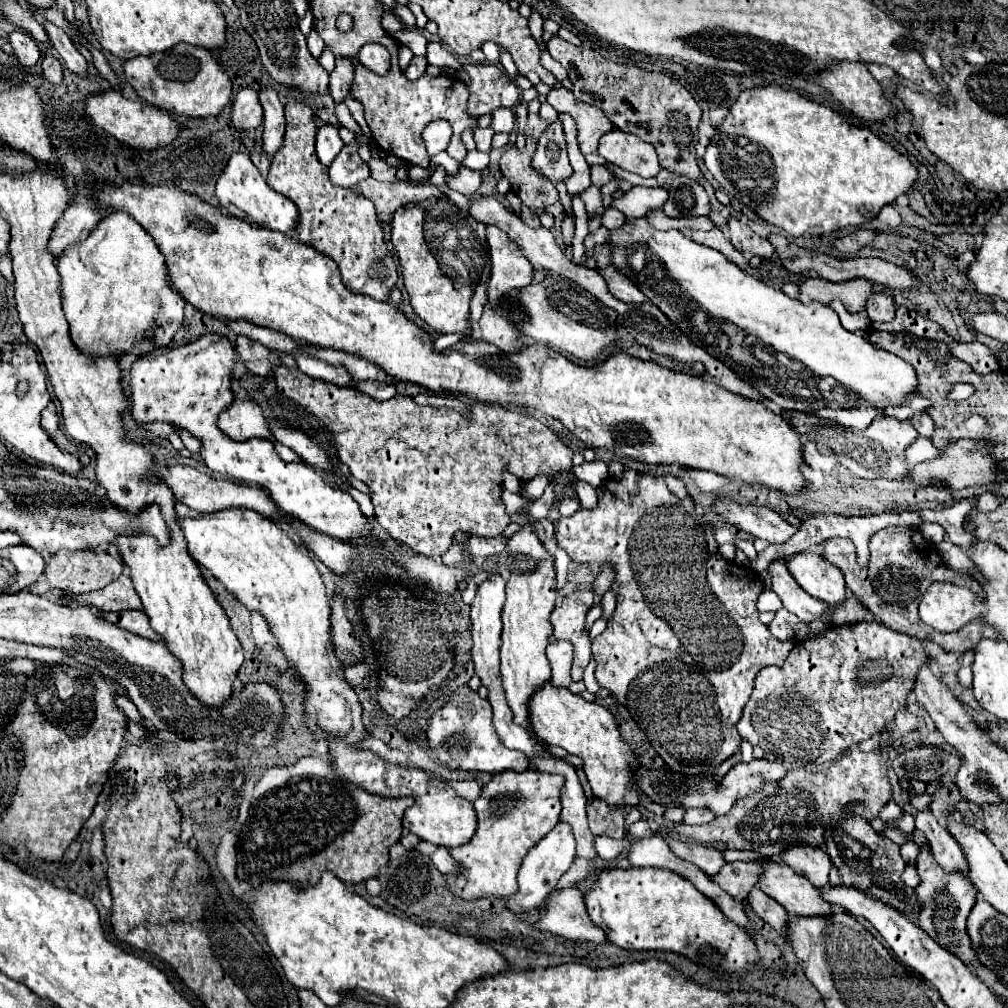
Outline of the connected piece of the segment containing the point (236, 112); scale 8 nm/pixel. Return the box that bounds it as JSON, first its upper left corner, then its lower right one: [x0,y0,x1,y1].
[231,87,263,131]

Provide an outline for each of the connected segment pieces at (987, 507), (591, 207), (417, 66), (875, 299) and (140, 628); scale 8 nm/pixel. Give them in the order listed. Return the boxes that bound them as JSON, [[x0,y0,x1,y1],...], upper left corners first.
[[977,491,999,511],[579,185,605,233],[405,57,429,81],[865,291,897,321],[101,609,163,641]]

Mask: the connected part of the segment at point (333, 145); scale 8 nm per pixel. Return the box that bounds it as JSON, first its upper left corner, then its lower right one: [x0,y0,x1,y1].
[317,123,343,165]

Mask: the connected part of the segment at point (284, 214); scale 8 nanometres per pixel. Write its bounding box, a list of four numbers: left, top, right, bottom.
[217,153,299,235]

